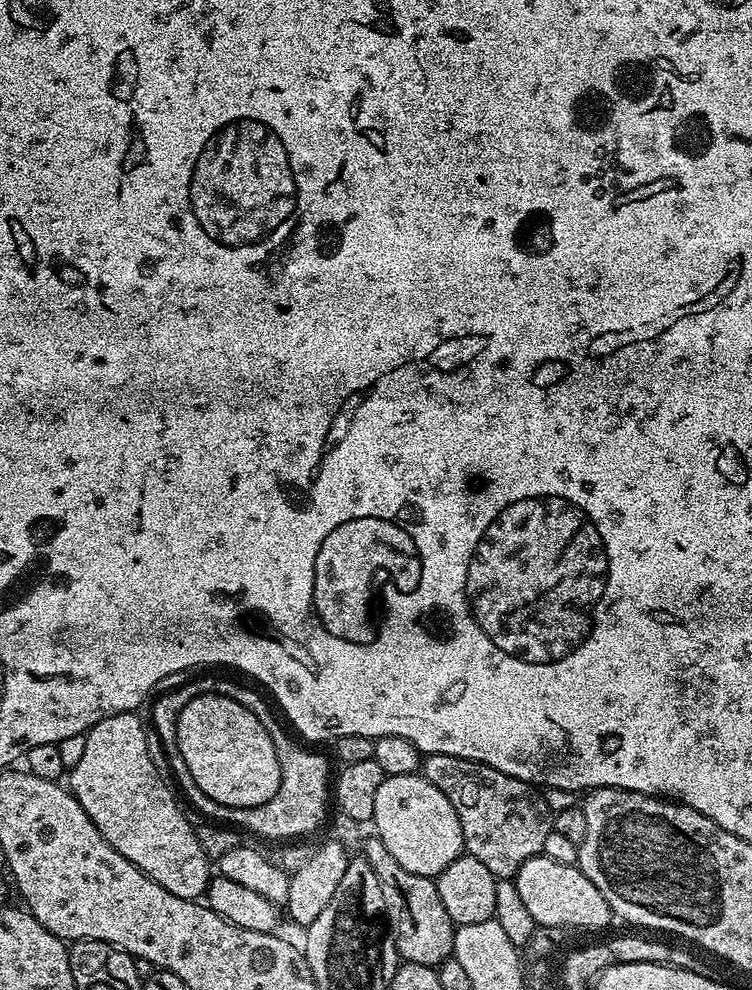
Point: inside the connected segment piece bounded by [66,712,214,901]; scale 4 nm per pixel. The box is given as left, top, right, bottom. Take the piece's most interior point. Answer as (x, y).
(117, 781)

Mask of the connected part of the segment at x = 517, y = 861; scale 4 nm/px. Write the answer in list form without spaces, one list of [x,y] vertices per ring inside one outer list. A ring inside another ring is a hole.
[[[434,754],[433,756],[425,755],[422,760],[422,775],[425,780],[430,781],[434,786],[438,786],[438,790],[442,790],[442,794],[446,794],[446,798],[450,798],[450,806],[454,806],[454,810],[462,822],[464,852],[467,853],[467,855],[478,858],[478,862],[482,862],[482,866],[486,866],[486,870],[490,870],[490,874],[494,874],[497,880],[512,880],[517,870],[520,869],[526,861],[543,853],[544,847],[546,846],[546,838],[554,830],[554,813],[548,808],[539,787],[522,782],[518,778],[514,778],[502,770],[494,770],[485,764],[479,764],[473,760],[467,760],[466,758],[454,758],[446,754]]]

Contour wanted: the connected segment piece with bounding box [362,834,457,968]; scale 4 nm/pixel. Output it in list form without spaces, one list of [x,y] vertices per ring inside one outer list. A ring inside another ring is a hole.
[[[369,836],[362,856],[370,862],[374,874],[378,874],[388,928],[392,931],[394,946],[401,961],[421,964],[427,968],[443,964],[452,956],[457,925],[452,923],[450,914],[446,914],[446,906],[442,906],[435,879],[431,876],[410,874],[410,870],[402,870],[394,854],[390,854],[390,850],[382,846],[379,836]]]

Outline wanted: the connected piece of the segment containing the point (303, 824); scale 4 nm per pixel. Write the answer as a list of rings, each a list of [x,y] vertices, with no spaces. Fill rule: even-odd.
[[[204,676],[201,680],[192,680],[189,684],[180,684],[177,688],[170,689],[165,696],[157,695],[155,697],[151,727],[154,729],[155,739],[156,736],[160,739],[159,747],[170,758],[172,772],[176,775],[177,785],[175,784],[175,787],[181,793],[184,791],[188,795],[189,802],[202,815],[209,816],[212,819],[209,821],[219,822],[224,826],[235,826],[245,833],[247,833],[246,831],[253,832],[254,835],[265,836],[268,840],[288,842],[291,841],[288,840],[291,836],[304,836],[307,832],[314,831],[319,826],[320,819],[327,814],[328,804],[330,808],[330,772],[328,776],[328,764],[318,753],[303,748],[303,746],[308,747],[303,743],[300,743],[301,745],[295,744],[288,737],[289,729],[282,723],[281,717],[275,711],[272,713],[268,709],[269,701],[263,695],[260,697],[255,692],[255,690],[257,691],[255,687],[252,688],[247,688],[246,685],[239,684],[236,680],[219,680],[216,676]],[[203,692],[217,692],[219,696],[234,698],[239,704],[246,706],[246,710],[253,712],[262,722],[262,726],[266,726],[266,730],[270,734],[270,742],[274,742],[274,750],[278,754],[278,762],[280,763],[278,794],[274,794],[274,798],[270,798],[270,802],[247,810],[222,806],[222,802],[214,802],[214,798],[208,798],[204,791],[198,788],[198,782],[194,782],[194,778],[188,776],[186,762],[182,762],[182,754],[176,752],[176,713],[182,710],[182,706],[186,706],[186,702],[190,702],[190,698],[200,696]]]

